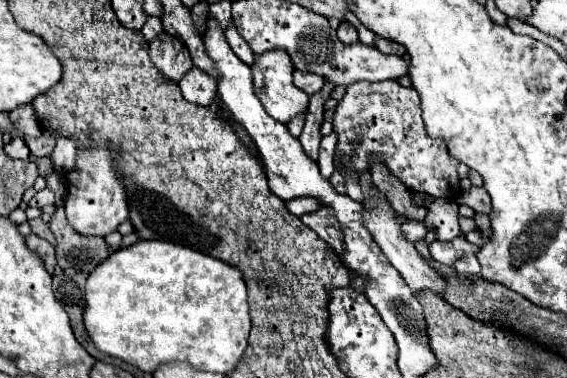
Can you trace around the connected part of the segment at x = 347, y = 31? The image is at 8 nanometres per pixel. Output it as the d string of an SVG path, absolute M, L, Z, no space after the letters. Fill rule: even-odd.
M341 23L339 29L337 29L337 35L343 43L357 43L359 37L357 37L357 29L353 25L347 25L347 23Z

